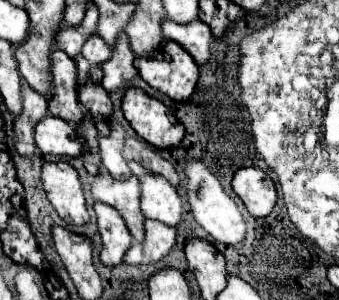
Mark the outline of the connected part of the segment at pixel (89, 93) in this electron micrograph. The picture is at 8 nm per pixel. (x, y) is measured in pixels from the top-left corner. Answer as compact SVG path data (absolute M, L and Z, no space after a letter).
M88 79L86 85L78 87L78 95L80 95L80 101L84 103L84 107L92 115L104 115L104 117L112 115L112 101L110 101L108 91L104 91L102 83Z

